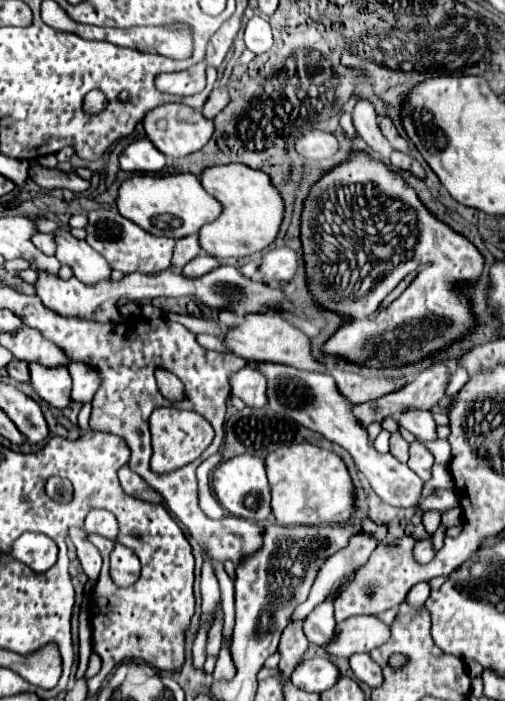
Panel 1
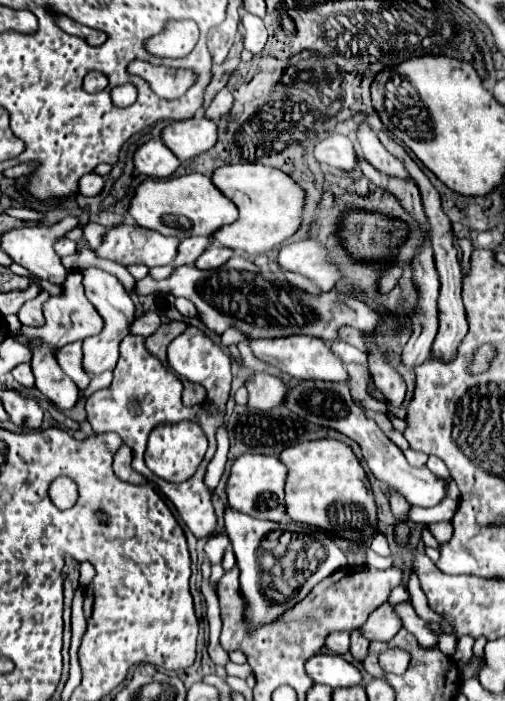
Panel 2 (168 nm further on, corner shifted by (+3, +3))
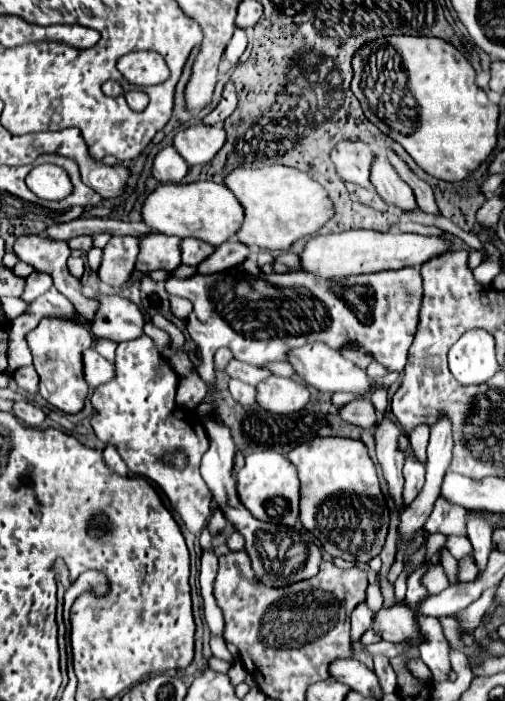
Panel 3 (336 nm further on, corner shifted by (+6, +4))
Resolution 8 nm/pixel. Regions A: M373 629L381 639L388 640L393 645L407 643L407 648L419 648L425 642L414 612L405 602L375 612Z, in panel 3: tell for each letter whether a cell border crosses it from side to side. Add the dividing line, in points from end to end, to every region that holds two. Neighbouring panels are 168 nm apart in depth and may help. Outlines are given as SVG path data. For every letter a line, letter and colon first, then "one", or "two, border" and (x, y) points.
A: one

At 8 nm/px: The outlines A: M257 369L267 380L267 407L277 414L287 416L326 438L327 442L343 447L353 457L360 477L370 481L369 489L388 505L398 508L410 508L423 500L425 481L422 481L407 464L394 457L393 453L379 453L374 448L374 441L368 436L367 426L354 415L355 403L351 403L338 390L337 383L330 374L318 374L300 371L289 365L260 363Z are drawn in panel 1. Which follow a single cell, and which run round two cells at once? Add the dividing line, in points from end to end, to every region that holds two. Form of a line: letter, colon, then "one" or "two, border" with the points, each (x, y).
A: one

